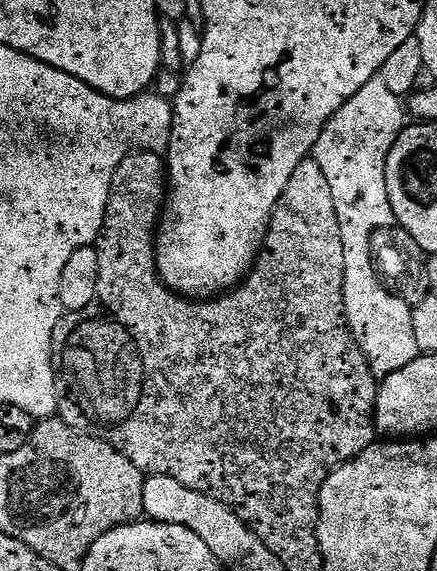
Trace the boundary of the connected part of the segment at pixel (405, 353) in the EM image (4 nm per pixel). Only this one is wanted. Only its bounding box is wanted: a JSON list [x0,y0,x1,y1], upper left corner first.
[315,76,419,380]

